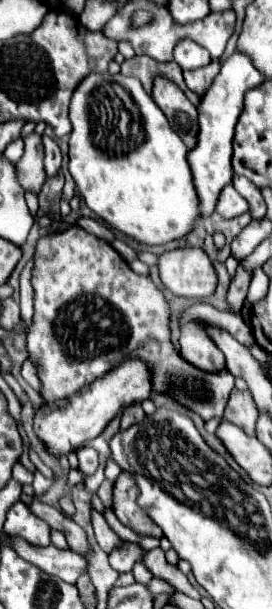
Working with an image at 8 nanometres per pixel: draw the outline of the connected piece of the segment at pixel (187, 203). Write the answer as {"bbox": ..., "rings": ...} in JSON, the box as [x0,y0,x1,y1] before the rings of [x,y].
{"bbox":[70,73,200,245],"rings":[[[92,73],[76,87],[70,103],[70,173],[86,205],[110,227],[144,245],[164,245],[192,233],[200,201],[188,165],[188,149],[136,77]]]}

